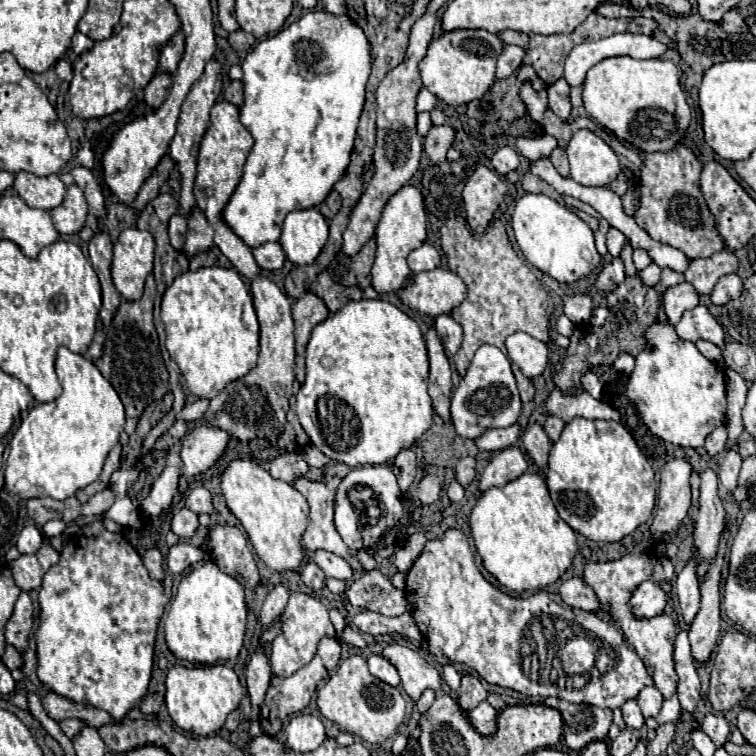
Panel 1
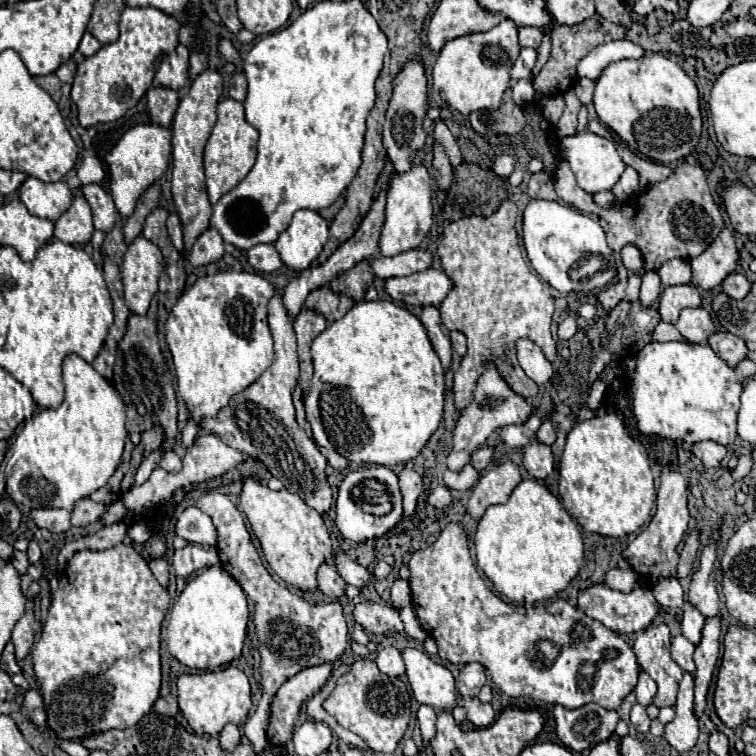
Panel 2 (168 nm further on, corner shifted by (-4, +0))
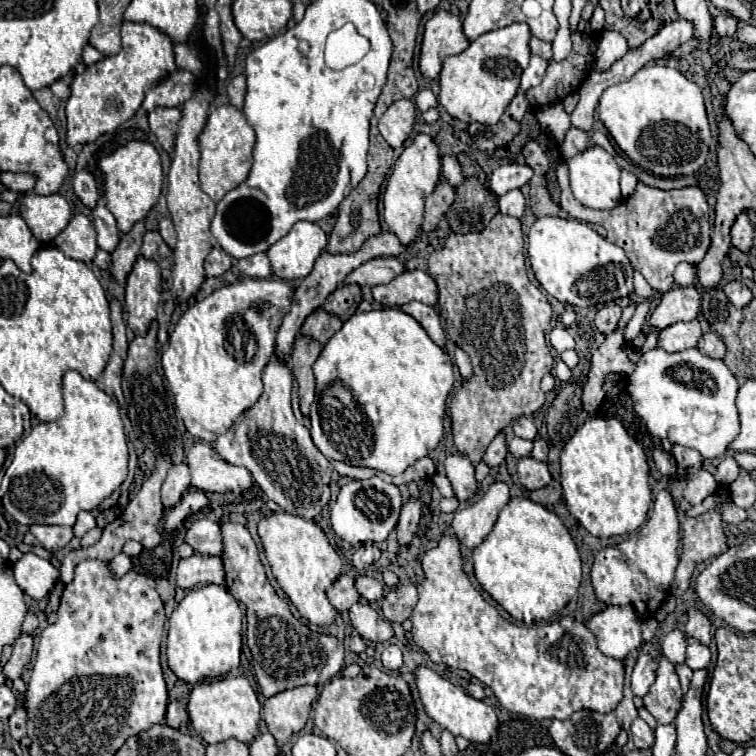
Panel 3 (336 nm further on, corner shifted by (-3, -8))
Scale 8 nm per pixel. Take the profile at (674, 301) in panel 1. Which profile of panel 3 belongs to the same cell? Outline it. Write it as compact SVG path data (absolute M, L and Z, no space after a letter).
M687 286L687 288L671 288L669 292L663 294L659 306L651 312L651 326L653 328L667 328L679 320L695 320L699 314L699 306L701 306L701 298L695 290L695 286Z

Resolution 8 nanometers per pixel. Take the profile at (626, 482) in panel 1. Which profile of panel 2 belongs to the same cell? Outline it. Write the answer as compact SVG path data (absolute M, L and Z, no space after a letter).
M600 414L590 420L574 424L574 428L568 432L568 438L566 438L566 446L558 464L558 474L560 474L560 480L558 480L560 502L564 510L586 532L612 536L612 538L624 538L640 530L644 522L648 522L656 502L656 486L654 486L648 454L639 440L629 434L624 422L616 414Z

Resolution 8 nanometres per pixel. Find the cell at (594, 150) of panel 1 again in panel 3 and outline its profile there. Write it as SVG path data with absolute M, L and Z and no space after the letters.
M601 146L587 148L585 152L567 160L567 164L569 164L569 172L571 172L571 190L583 206L593 208L593 210L611 210L623 200L621 190L619 190L621 170L619 170L617 162L613 160L613 156L607 154Z

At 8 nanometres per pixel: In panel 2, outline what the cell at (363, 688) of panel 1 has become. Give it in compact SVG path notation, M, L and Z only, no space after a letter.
M358 658L350 670L338 678L334 692L326 698L324 710L338 720L342 728L358 734L376 752L394 752L410 720L410 694L400 678L382 674L374 660Z

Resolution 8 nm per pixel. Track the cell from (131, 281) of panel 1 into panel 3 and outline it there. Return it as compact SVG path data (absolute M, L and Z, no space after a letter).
M137 258L125 286L127 304L127 326L137 334L145 336L149 324L155 320L157 304L161 298L161 272L153 260Z

